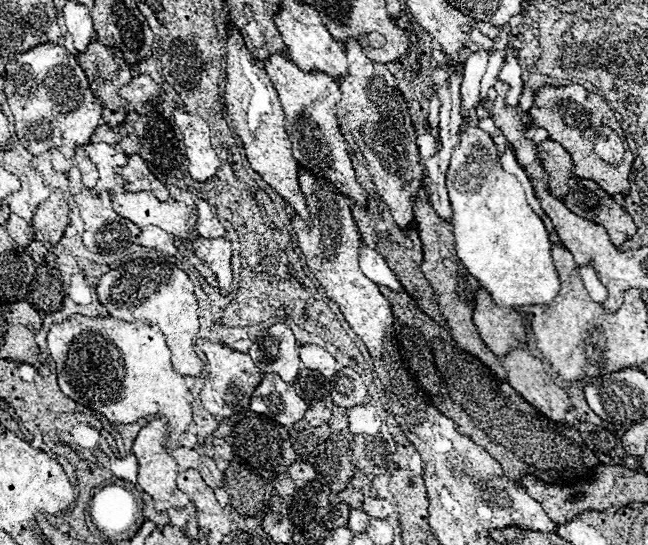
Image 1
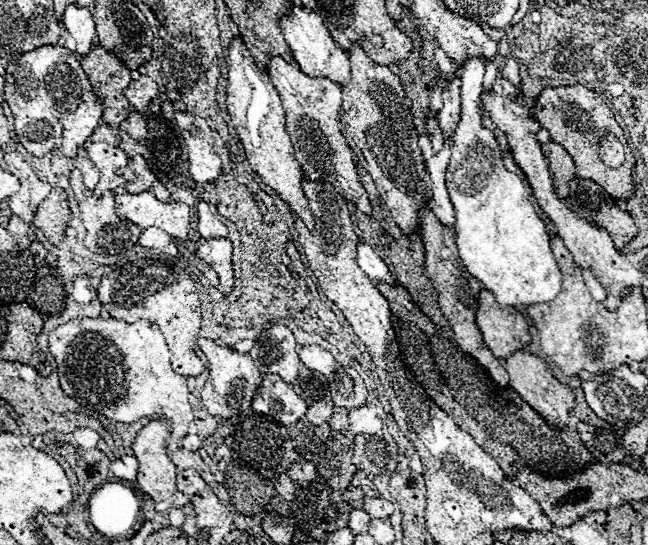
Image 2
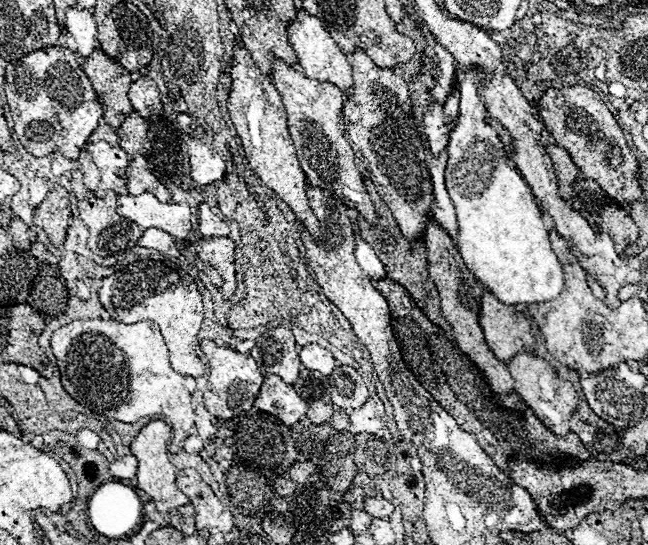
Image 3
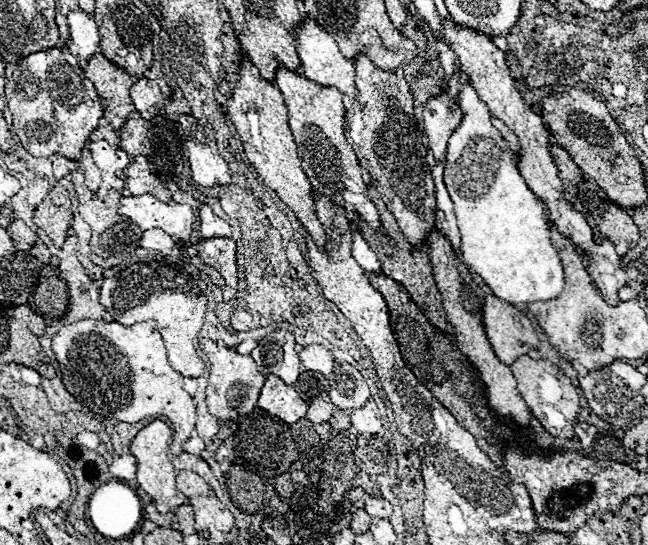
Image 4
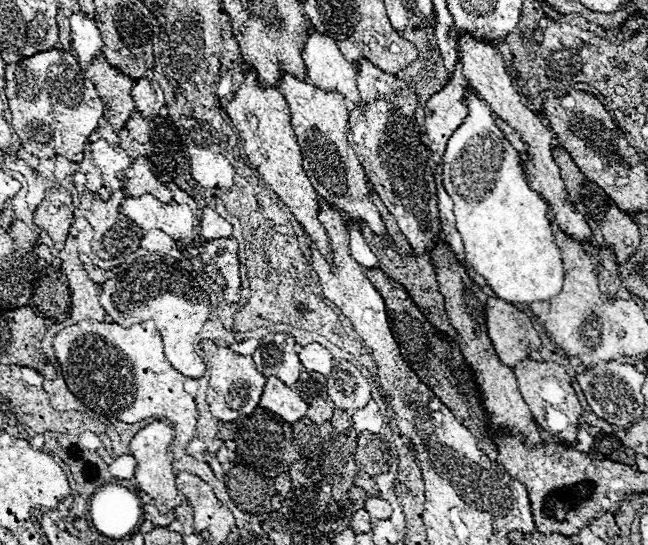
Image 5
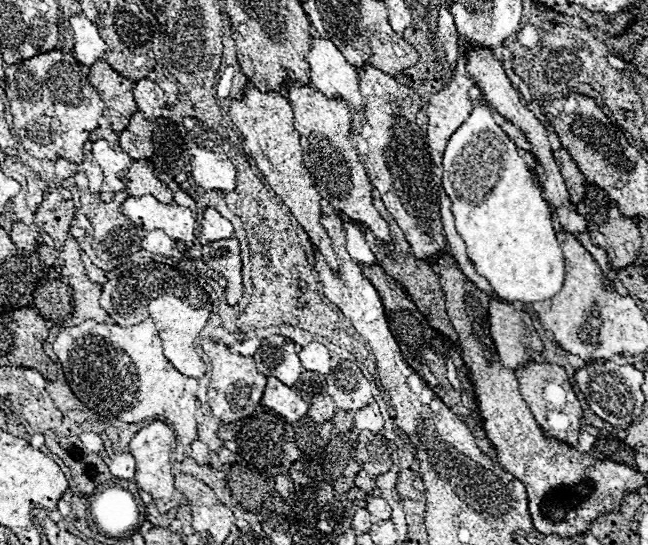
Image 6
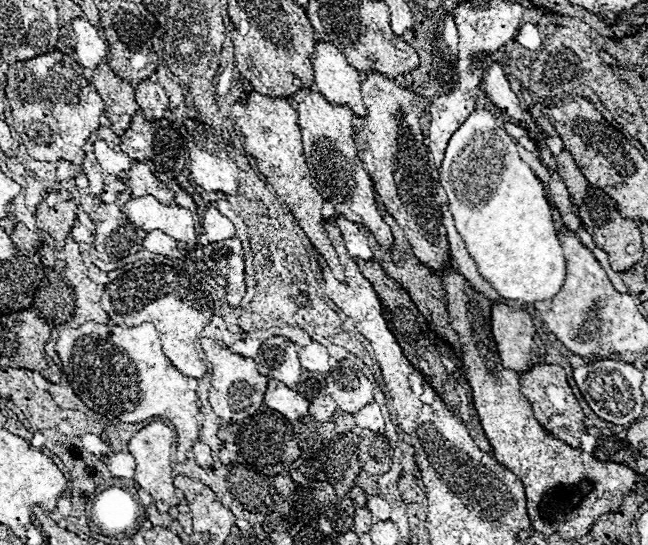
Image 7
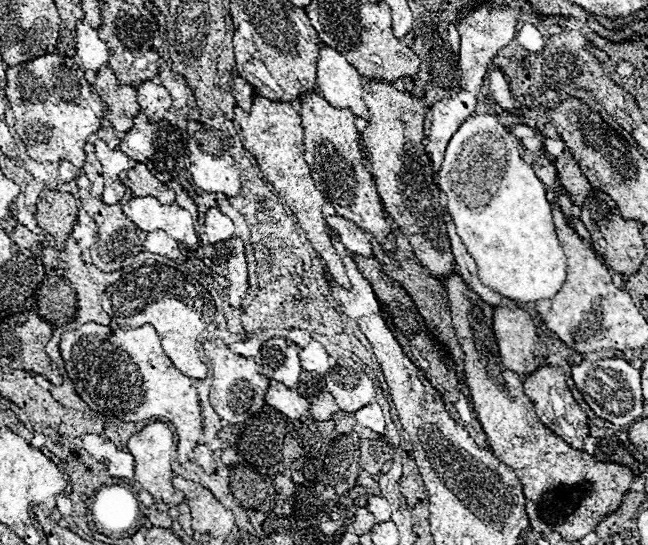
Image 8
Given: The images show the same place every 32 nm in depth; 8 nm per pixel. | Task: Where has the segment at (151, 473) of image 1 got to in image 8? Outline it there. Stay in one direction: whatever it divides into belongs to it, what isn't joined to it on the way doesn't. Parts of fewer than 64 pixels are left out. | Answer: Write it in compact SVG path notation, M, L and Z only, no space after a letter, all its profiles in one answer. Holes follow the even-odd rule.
M154 422L146 428L142 428L140 432L136 432L130 440L128 440L128 450L134 456L136 468L134 468L134 480L148 490L154 500L156 500L156 508L160 512L168 512L172 506L178 506L184 502L184 494L180 490L176 490L172 486L172 454L176 450L176 434L162 422Z

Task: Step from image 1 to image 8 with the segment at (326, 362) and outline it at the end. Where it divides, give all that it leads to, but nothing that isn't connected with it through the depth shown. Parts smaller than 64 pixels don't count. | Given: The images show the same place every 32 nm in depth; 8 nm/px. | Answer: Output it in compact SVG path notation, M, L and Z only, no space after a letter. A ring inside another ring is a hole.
M310 342L306 348L300 348L298 354L304 370L318 374L326 374L330 370L330 356L320 342Z

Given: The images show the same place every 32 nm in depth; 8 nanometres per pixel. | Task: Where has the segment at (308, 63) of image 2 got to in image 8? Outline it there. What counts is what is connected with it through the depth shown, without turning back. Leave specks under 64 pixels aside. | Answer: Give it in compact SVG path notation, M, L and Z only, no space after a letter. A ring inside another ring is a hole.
M322 46L318 62L318 94L336 108L348 108L356 118L368 122L364 106L364 78L346 62L344 54L330 46Z

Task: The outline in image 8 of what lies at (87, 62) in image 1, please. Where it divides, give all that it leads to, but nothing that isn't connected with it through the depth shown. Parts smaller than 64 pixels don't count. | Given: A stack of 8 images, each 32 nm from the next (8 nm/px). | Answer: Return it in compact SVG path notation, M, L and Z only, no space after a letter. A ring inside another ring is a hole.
M102 66L96 74L96 94L104 102L104 118L108 118L116 132L128 132L134 126L134 116L140 112L136 90L132 86L118 84L114 72Z

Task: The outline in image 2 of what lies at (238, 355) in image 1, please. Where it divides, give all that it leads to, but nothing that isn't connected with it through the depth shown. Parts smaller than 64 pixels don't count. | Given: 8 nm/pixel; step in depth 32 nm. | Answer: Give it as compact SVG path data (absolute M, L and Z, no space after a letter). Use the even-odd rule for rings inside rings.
M200 338L198 348L206 354L208 358L208 382L202 390L202 402L206 406L206 410L216 416L216 418L232 418L236 414L242 414L246 410L252 410L252 398L262 382L262 374L256 368L256 362L248 356L248 354L240 354L228 346L218 346L212 340Z

